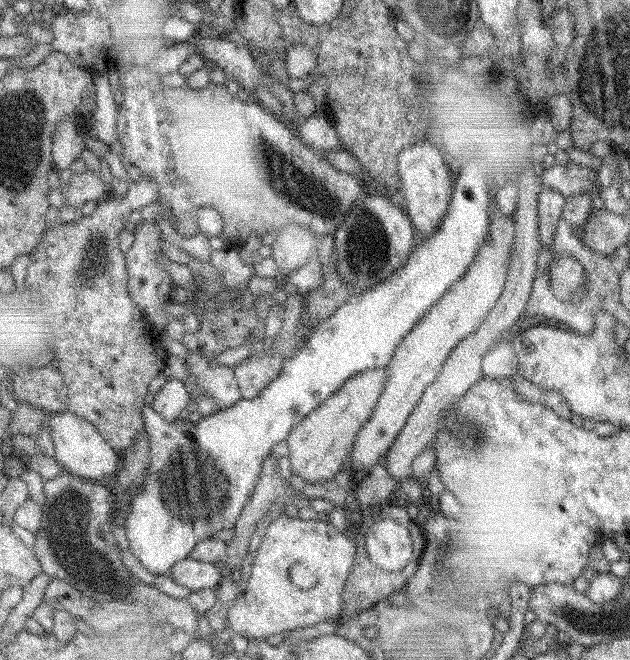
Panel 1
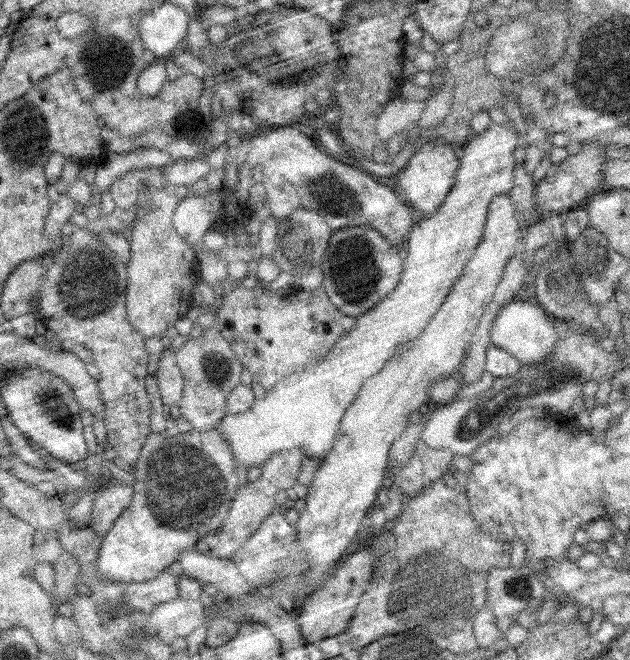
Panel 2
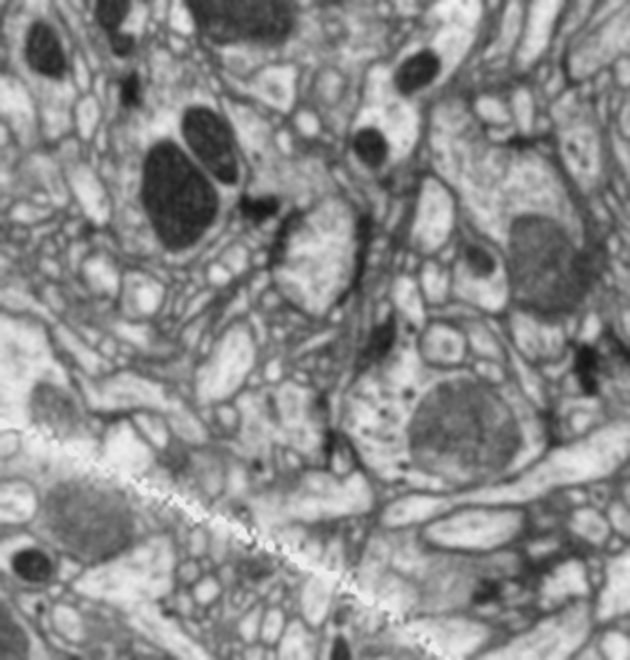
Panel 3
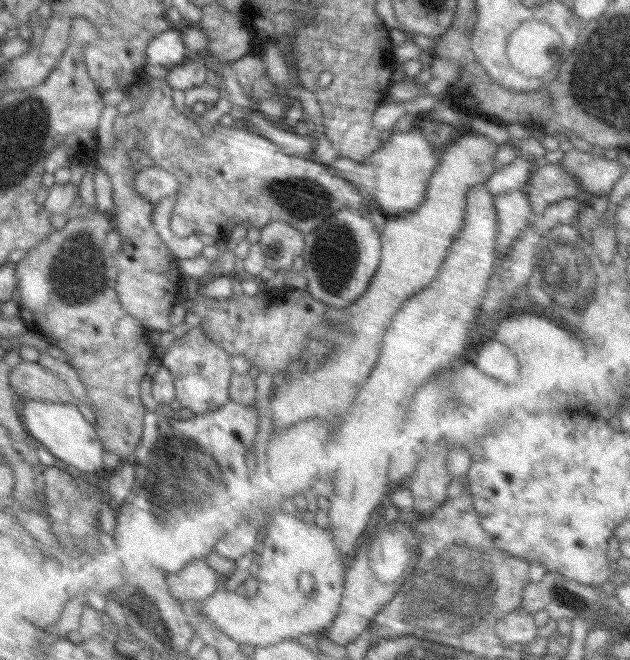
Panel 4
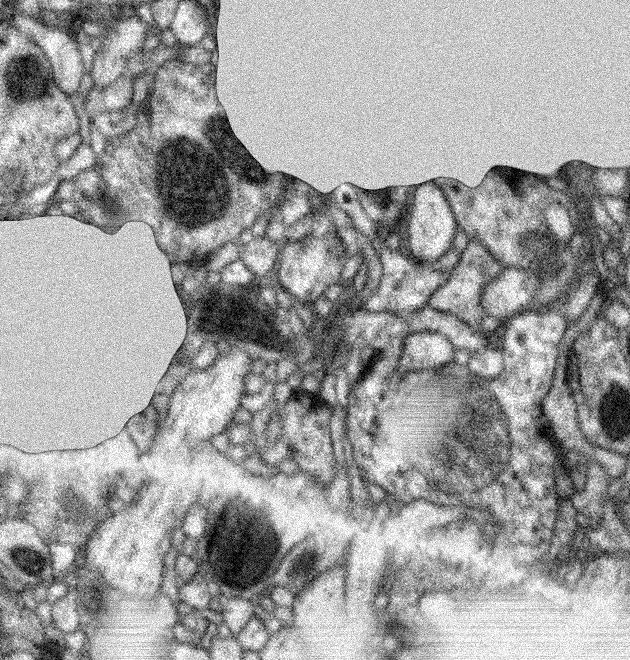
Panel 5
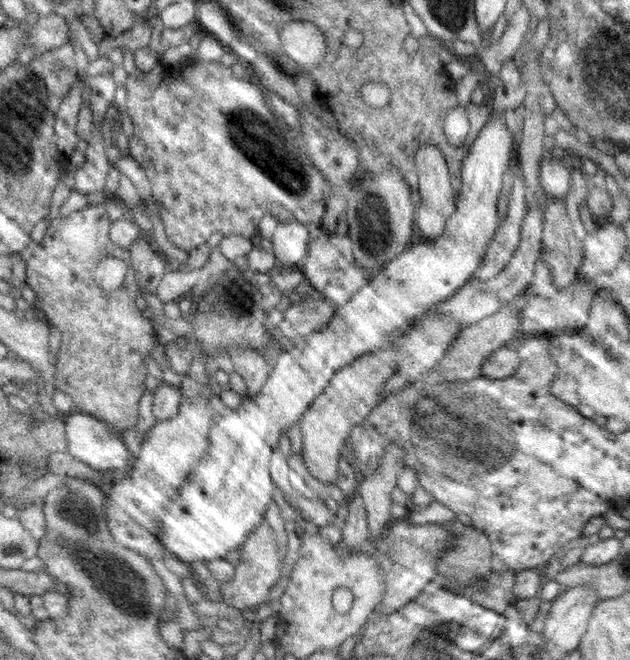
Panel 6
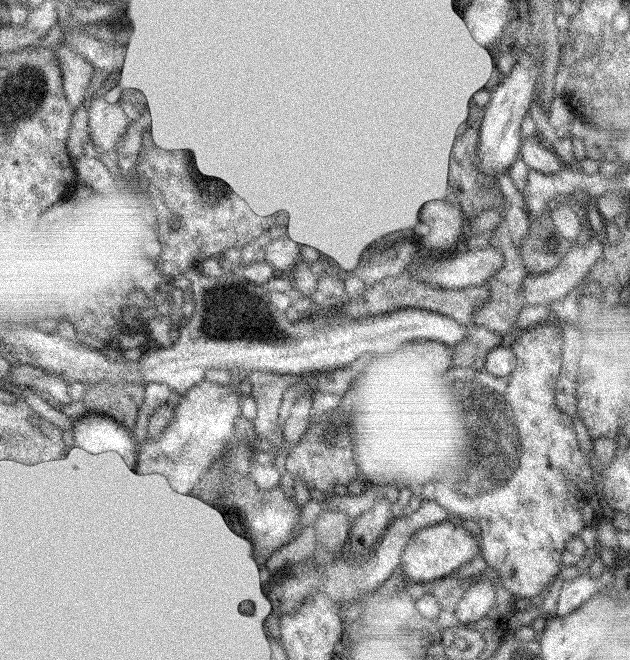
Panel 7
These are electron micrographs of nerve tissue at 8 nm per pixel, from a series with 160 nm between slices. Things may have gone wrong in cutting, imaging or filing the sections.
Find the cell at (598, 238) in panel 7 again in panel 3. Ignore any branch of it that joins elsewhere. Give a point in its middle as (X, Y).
(479, 275)

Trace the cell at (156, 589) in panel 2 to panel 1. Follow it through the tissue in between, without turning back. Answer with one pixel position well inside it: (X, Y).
(194, 576)

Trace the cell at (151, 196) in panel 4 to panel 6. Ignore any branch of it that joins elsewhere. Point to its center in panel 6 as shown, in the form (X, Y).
(105, 345)

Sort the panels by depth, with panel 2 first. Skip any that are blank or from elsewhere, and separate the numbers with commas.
2, 4, 1, 6, 7, 5, 3

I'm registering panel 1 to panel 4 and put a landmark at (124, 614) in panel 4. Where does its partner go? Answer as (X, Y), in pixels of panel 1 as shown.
(99, 620)

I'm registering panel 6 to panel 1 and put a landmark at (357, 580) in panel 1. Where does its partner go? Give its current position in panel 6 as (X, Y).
(366, 599)

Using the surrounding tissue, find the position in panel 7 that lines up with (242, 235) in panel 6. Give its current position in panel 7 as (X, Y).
(242, 246)

